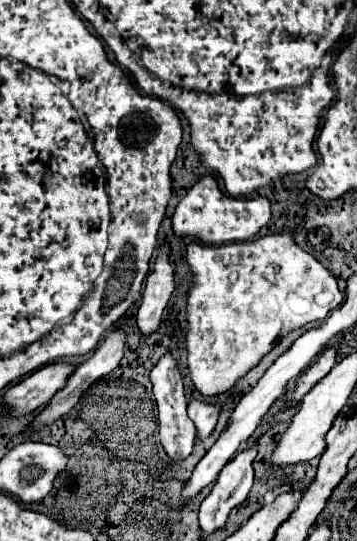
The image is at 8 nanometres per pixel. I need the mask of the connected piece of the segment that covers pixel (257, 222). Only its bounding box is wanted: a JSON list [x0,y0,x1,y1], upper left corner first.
[172,174,270,244]

